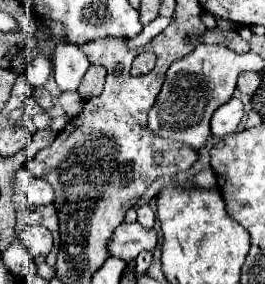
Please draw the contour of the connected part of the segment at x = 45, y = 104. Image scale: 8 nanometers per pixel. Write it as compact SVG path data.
M35 86L33 88L33 98L41 104L41 108L45 108L45 110L49 110L51 106L53 106L53 102L51 102L51 96L49 96L49 92L43 88L43 86Z

